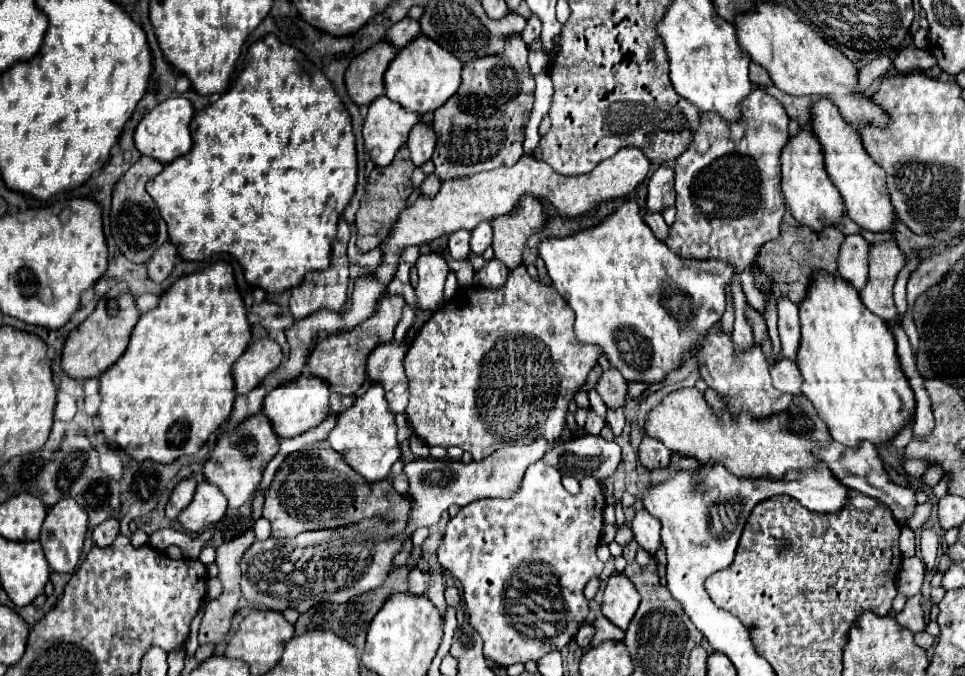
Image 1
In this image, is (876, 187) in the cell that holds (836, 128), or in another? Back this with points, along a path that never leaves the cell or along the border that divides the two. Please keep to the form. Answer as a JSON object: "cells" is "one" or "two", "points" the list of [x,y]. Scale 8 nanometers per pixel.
{"cells":"one","points":[[874,187]]}

